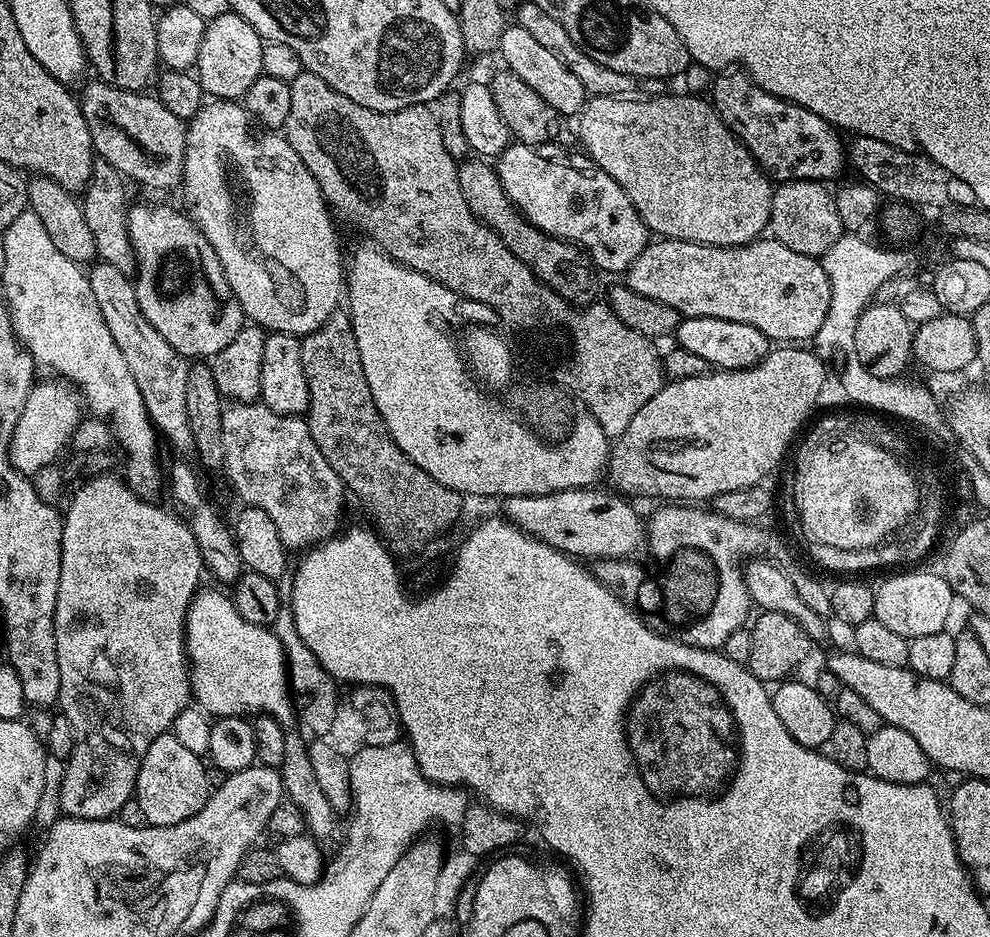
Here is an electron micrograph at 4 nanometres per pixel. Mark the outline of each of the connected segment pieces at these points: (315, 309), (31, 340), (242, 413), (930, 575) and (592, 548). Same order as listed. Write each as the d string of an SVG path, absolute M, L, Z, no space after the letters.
M218 99L205 103L198 115L187 121L184 179L182 181L184 200L188 203L186 214L198 226L198 230L202 230L202 234L206 234L206 242L210 242L210 246L214 246L214 254L218 254L218 262L222 262L226 282L230 282L230 290L234 290L245 317L251 323L260 325L268 332L285 332L291 336L303 338L314 330L318 330L318 326L322 326L331 318L332 313L337 311L339 304L336 303L339 300L341 303L342 293L346 288L346 264L343 259L340 261L340 240L336 237L335 226L332 225L334 216L324 199L314 174L310 174L310 170L304 165L302 158L298 158L294 146L290 146L287 138L280 134L264 134L261 140L255 140L248 133L248 123L250 123L250 117L243 103L235 100Z
M26 210L10 222L10 226L2 233L4 240L4 292L2 298L8 303L8 313L12 319L12 328L16 339L22 347L32 355L33 365L37 369L45 368L45 373L56 378L63 378L78 389L83 403L93 417L106 418L112 425L115 443L120 443L124 456L136 463L136 472L146 479L156 476L156 464L152 459L156 456L156 440L158 429L148 417L146 406L142 402L142 394L138 390L138 382L134 382L134 374L126 367L126 358L122 358L122 350L118 350L118 342L110 335L106 326L106 318L102 318L102 310L98 310L98 302L94 302L94 290L90 290L87 271L75 264L66 254L58 251L50 234L46 234L46 226L38 219L38 214Z
M232 402L222 414L222 446L226 446L223 475L228 475L245 505L266 510L285 548L307 550L341 529L346 489L318 450L307 419L283 416L262 402Z
M904 570L901 576L892 576L889 580L884 580L880 584L880 588L875 589L876 597L874 598L874 618L878 622L883 622L890 630L895 630L897 634L902 634L907 636L909 640L918 638L922 634L938 634L939 632L945 631L949 627L948 625L948 615L952 612L952 600L954 601L954 593L951 586L949 586L948 581L944 579L943 575L939 571L936 572L908 572L912 570Z
M599 487L571 488L561 492L551 492L549 496L509 496L507 519L517 524L523 532L530 536L538 537L546 542L551 548L559 552L565 552L573 558L585 558L592 556L599 560L622 560L632 558L636 551L643 549L646 544L646 524L640 516L627 504L629 501L623 495L615 491L599 492Z

